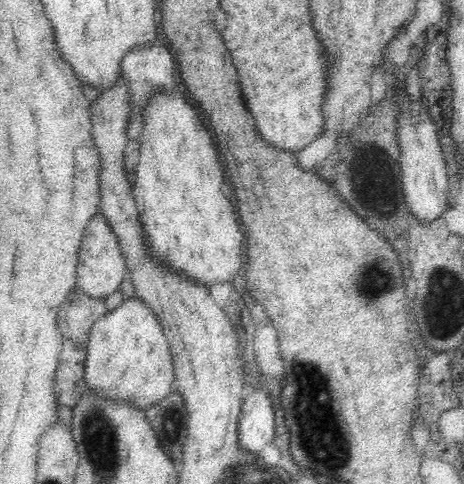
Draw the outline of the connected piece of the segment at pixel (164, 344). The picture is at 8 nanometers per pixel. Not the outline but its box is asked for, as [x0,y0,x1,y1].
[83,299,175,410]

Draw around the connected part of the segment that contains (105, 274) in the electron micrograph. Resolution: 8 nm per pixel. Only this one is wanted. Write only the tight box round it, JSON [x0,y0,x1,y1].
[76,212,128,300]

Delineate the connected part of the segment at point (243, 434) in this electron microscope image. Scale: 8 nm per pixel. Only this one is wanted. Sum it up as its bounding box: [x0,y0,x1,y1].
[238,390,274,455]

